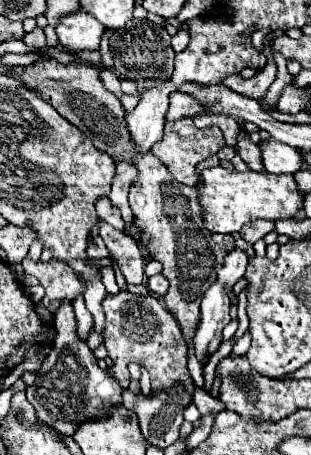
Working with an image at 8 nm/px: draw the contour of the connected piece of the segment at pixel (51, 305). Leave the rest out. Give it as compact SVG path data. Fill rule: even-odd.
M25 257L21 264L26 275L35 275L45 287L43 305L51 313L55 313L63 297L73 301L77 295L83 293L83 281L79 281L79 277L75 277L75 273L71 273L71 269L67 269L67 265L63 265L61 261L51 259L49 263L35 263Z

